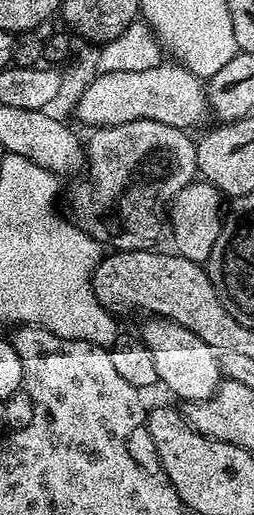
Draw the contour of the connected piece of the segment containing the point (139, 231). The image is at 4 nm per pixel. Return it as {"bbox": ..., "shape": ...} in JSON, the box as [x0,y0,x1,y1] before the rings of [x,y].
{"bbox":[73,120,198,251],"shape":[[[131,120],[127,124],[119,124],[118,126],[106,126],[97,128],[92,131],[93,134],[84,143],[85,148],[85,166],[87,174],[89,170],[89,179],[82,184],[77,190],[77,195],[73,198],[73,214],[78,226],[96,240],[104,244],[106,247],[112,248],[114,251],[119,250],[147,250],[156,247],[156,242],[160,240],[161,233],[167,230],[167,207],[172,203],[173,197],[176,196],[183,188],[187,188],[198,177],[197,172],[197,143],[184,130],[168,126],[167,124],[159,124],[155,120]]]}

